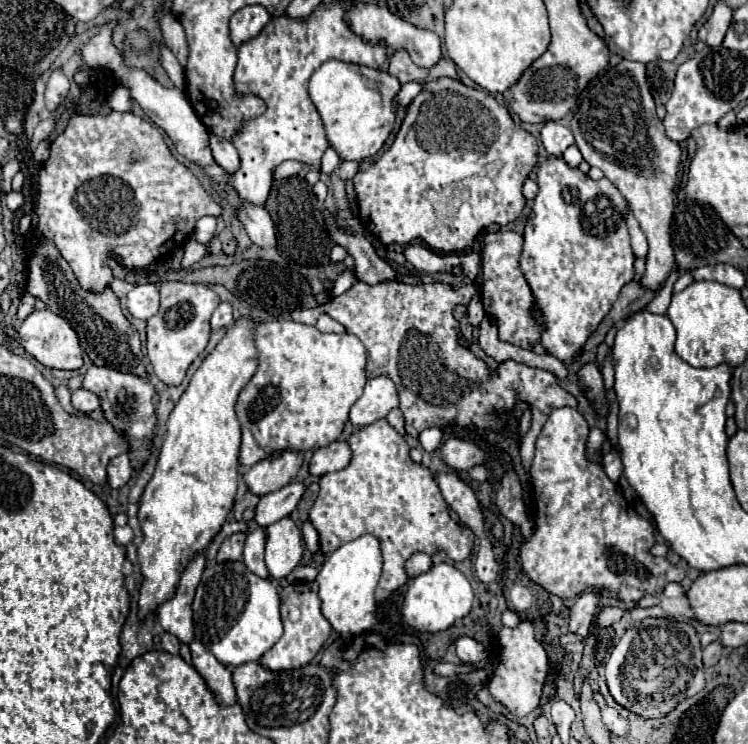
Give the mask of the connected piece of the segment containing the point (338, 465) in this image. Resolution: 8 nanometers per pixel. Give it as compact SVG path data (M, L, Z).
M338 439L338 441L318 449L312 455L310 473L312 475L326 475L332 471L340 471L340 469L348 467L350 461L352 461L352 449L348 447L348 441Z

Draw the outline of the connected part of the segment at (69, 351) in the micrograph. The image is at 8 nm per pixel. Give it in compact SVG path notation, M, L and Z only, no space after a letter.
M34 311L34 313L30 313L26 317L26 321L20 325L18 335L20 335L20 345L26 349L26 353L32 355L44 367L74 371L74 369L80 369L84 365L78 335L74 333L74 329L60 315L56 315L52 311Z

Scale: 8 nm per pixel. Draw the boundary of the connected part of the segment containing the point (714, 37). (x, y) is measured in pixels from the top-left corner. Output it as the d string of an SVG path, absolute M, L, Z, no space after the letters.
M718 1L712 15L708 17L708 21L700 27L698 39L710 47L718 47L718 45L722 45L730 23L732 23L732 9L724 1Z

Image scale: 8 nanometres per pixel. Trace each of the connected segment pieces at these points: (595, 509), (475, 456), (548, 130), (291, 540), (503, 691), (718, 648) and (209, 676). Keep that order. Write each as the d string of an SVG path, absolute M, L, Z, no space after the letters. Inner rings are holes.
M570 407L554 409L544 423L536 439L536 455L530 465L537 514L534 535L520 547L520 561L524 573L548 593L562 599L576 599L588 587L600 595L614 597L618 601L630 603L638 601L646 593L662 593L670 581L682 581L686 571L672 565L666 557L654 557L650 549L656 545L652 521L638 517L616 485L608 479L602 463L590 461L586 453L588 445L588 423L586 419Z
M456 437L444 441L438 451L440 451L444 465L454 471L466 471L484 461L482 449L478 449L474 443L468 443L468 441L456 439Z
M548 121L542 127L540 139L542 139L542 145L544 145L546 153L554 155L554 157L560 157L570 145L574 145L572 131L566 125L556 123L556 121Z
M290 517L266 527L266 567L272 579L286 579L302 561L302 533Z
M524 621L518 627L500 627L496 631L498 639L494 645L494 653L498 655L496 669L492 671L492 677L488 681L488 691L498 701L504 705L512 715L516 717L526 717L540 705L540 695L542 695L542 685L544 677L548 671L548 657L544 647L534 639L534 627L532 623Z
M718 641L710 643L708 647L704 647L704 667L712 667L720 661L722 657L722 645Z
M192 641L190 643L190 651L192 651L192 665L206 679L208 687L214 691L218 701L222 705L236 703L232 671L228 667L224 667L212 655L212 651L208 651L208 647L204 647L204 643L200 643L200 641Z

